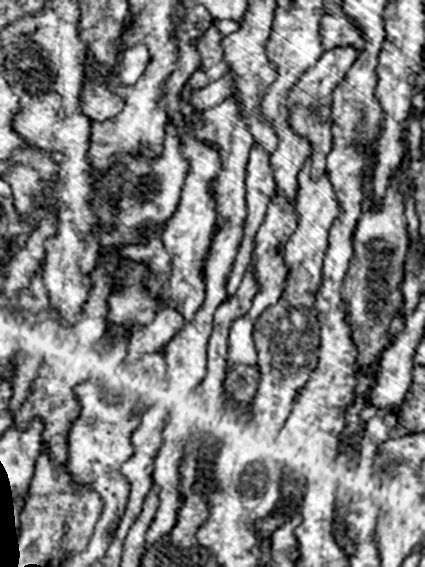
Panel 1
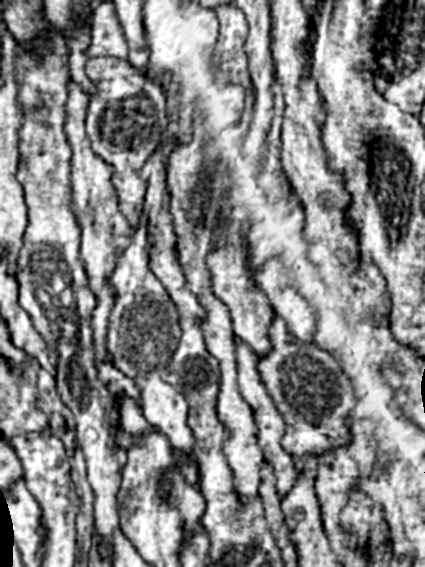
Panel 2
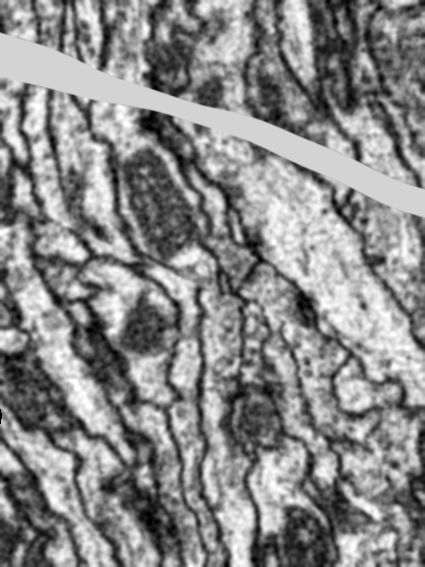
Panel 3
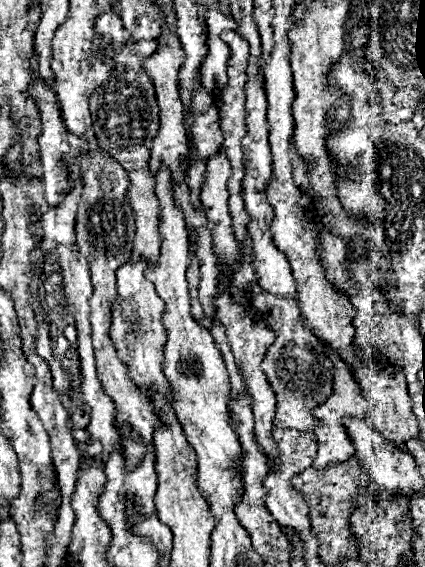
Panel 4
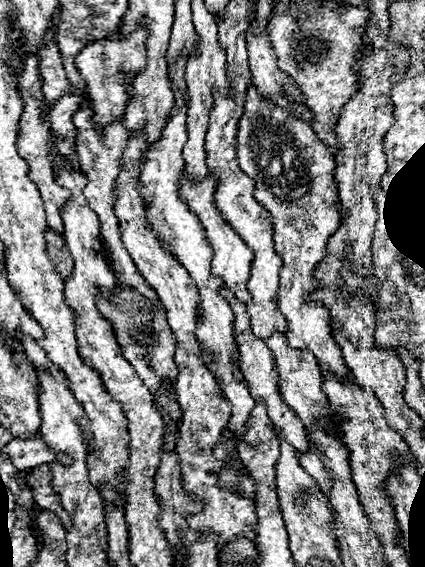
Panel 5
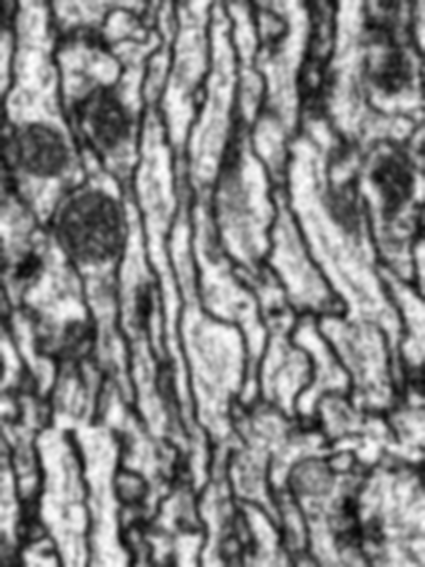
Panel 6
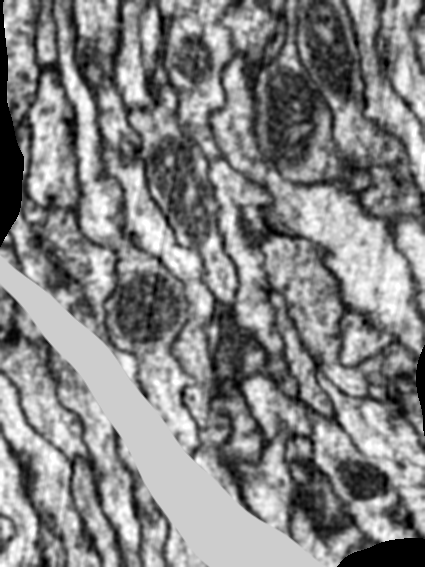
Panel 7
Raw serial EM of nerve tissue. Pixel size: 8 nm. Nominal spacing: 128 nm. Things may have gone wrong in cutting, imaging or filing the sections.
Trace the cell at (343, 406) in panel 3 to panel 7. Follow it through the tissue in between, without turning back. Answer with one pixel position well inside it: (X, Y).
(360, 341)

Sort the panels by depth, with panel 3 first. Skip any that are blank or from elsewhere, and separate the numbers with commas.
3, 7, 5, 1, 2, 4, 6

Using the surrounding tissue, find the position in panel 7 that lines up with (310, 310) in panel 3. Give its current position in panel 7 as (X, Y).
(328, 292)

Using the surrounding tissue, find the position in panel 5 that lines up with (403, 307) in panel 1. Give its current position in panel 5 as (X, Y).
(31, 298)

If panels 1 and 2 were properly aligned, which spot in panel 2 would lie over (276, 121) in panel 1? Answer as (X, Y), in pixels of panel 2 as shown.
(165, 125)

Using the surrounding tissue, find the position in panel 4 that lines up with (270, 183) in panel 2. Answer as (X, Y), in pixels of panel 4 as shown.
(271, 188)

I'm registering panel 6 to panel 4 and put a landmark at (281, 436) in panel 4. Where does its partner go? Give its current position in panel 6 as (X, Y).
(270, 434)

